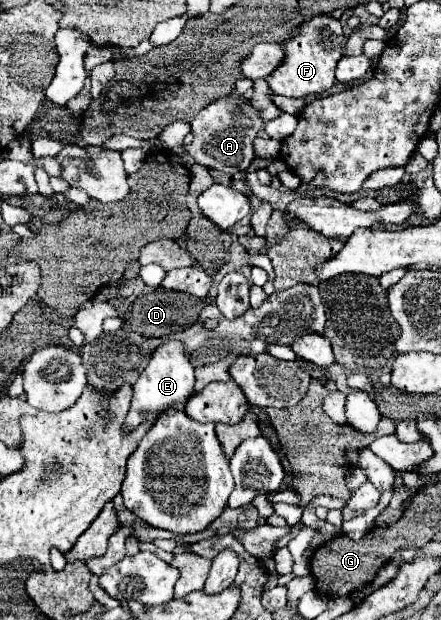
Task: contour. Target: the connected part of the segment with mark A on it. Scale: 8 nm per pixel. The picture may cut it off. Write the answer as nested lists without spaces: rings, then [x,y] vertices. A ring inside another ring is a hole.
[[[227,96],[227,98],[221,98],[219,102],[211,102],[193,118],[191,134],[195,138],[185,148],[201,166],[227,172],[227,174],[245,172],[255,158],[253,140],[257,138],[257,132],[263,124],[265,122],[259,118],[259,112],[245,98]]]

